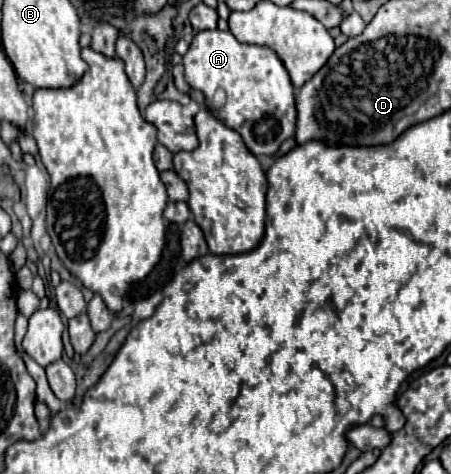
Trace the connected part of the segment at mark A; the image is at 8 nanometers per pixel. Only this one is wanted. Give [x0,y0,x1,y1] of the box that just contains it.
[184,31,296,157]

